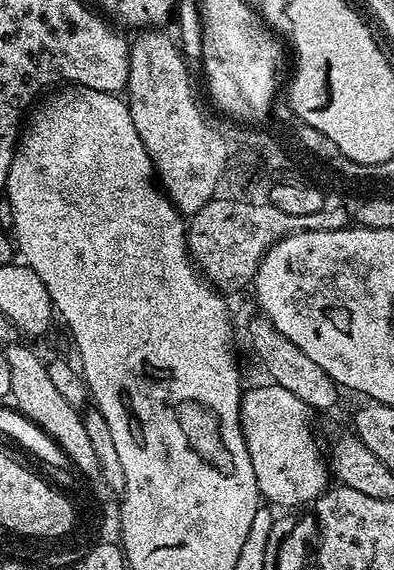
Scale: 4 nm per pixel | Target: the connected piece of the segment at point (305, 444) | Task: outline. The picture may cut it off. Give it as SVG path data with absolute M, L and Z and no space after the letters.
M264 382L261 388L252 388L249 392L247 389L241 395L240 428L244 431L244 441L248 447L250 462L254 466L258 490L269 505L281 504L284 508L292 508L295 504L311 505L329 487L330 468L326 463L325 453L324 456L320 453L320 444L316 441L315 430L312 429L312 417L313 410L301 399L271 382Z

